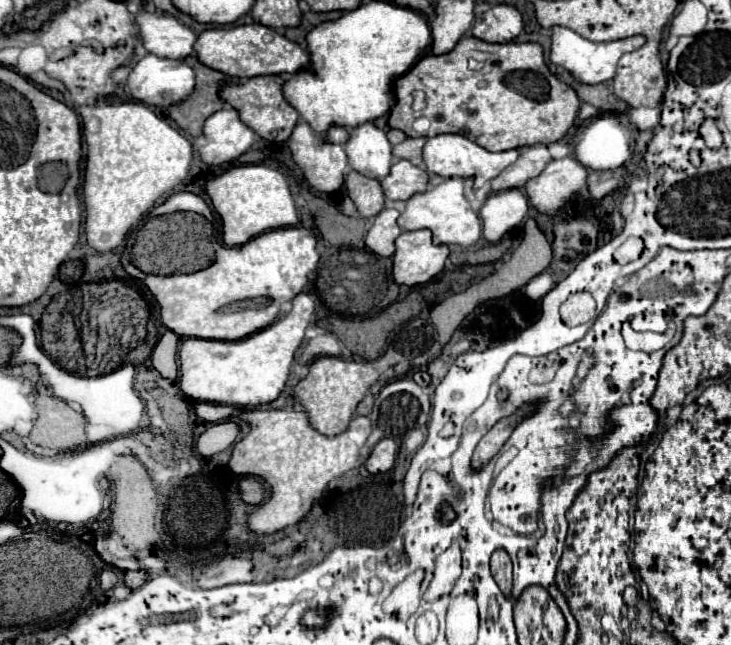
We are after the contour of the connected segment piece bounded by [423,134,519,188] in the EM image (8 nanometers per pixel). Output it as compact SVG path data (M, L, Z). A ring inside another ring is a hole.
M439 134L433 138L427 138L427 144L423 148L423 160L425 168L439 176L475 176L475 188L481 188L485 182L493 180L501 170L505 170L509 164L517 160L519 152L503 150L503 152L489 152L483 146L475 144L473 140L461 136L461 134Z

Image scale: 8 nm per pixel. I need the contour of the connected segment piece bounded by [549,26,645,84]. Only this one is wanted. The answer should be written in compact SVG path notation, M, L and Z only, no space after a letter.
M553 26L551 30L553 30L553 36L551 36L549 60L557 66L563 66L567 72L571 72L571 76L577 82L583 82L583 84L599 84L599 82L611 80L615 76L619 58L645 44L645 36L629 36L629 38L611 40L611 42L591 42L565 26Z

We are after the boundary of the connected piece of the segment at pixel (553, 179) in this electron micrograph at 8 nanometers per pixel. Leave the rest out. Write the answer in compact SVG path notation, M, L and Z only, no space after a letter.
M567 156L551 160L545 170L525 184L531 204L543 214L557 214L565 202L577 194L587 180L587 168Z

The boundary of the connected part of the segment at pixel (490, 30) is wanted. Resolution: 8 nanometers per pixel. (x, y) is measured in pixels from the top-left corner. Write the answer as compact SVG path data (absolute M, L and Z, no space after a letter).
M497 4L483 12L475 26L473 26L473 36L485 42L511 42L515 40L523 30L523 18L515 10L515 6L509 4Z

